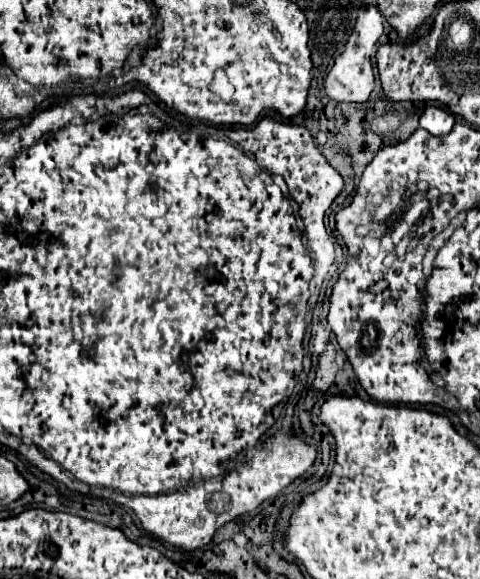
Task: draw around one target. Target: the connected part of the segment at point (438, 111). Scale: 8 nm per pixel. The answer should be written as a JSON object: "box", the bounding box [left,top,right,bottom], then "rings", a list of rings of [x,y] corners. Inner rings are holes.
{"box":[420,106,454,136],"rings":[[[438,106],[426,108],[424,114],[420,116],[420,128],[430,132],[432,136],[444,136],[452,130],[452,126],[454,126],[454,116]]]}

